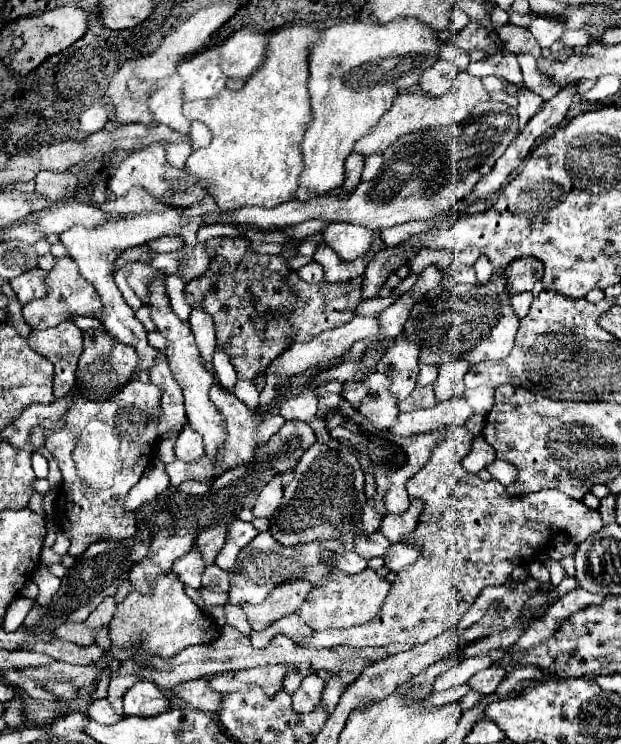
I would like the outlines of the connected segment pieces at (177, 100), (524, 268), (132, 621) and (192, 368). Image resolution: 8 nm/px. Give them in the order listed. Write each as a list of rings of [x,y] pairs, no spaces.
[[[164,88],[158,90],[158,98],[148,100],[148,108],[154,114],[154,120],[160,124],[178,130],[180,134],[190,132],[190,122],[182,114],[182,88]]]
[[[518,258],[512,262],[506,270],[508,274],[508,286],[512,288],[512,294],[532,290],[532,286],[542,278],[544,264],[536,258]]]
[[[174,574],[158,576],[150,582],[150,594],[138,594],[138,590],[130,590],[122,604],[116,608],[116,616],[110,624],[110,640],[128,650],[132,640],[138,640],[142,650],[148,654],[172,658],[180,650],[194,644],[210,644],[220,636],[220,628],[216,622],[206,616],[198,606],[184,594],[184,586]]]
[[[160,272],[158,274],[158,280],[152,282],[150,286],[150,310],[152,310],[152,320],[158,328],[160,334],[164,334],[168,338],[168,348],[164,350],[164,354],[168,356],[168,362],[170,362],[170,370],[172,374],[176,376],[176,382],[180,384],[182,392],[184,392],[184,406],[186,406],[186,418],[188,418],[188,424],[198,432],[202,434],[204,438],[204,448],[206,448],[206,454],[214,456],[216,450],[224,444],[224,438],[226,438],[226,430],[224,430],[224,420],[220,416],[220,412],[216,410],[216,406],[210,402],[208,398],[208,392],[212,388],[212,374],[204,370],[204,366],[200,364],[200,352],[196,348],[196,342],[194,342],[194,336],[190,332],[190,324],[186,322],[180,322],[176,318],[176,314],[172,312],[170,308],[170,302],[164,294],[164,274]]]

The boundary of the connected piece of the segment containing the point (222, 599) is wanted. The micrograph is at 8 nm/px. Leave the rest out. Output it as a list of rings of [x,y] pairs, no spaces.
[[[200,588],[200,594],[202,594],[202,598],[204,598],[204,602],[206,602],[208,606],[226,604],[226,602],[228,602],[228,592],[214,592],[214,590]]]

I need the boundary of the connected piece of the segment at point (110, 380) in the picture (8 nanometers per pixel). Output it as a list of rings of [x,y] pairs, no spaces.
[[[88,330],[84,334],[84,352],[78,362],[74,388],[86,400],[108,400],[126,386],[126,382],[134,376],[136,366],[138,366],[138,354],[132,346],[114,342],[108,332]]]

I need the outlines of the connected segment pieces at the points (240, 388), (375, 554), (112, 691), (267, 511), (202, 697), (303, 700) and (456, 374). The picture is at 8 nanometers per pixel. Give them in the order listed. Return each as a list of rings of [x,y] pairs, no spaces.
[[[238,380],[236,386],[234,386],[234,394],[236,394],[252,412],[258,408],[258,396],[260,396],[260,392],[256,390],[256,386],[254,386],[252,382],[248,382],[248,380]]]
[[[374,532],[374,534],[370,534],[370,536],[358,536],[356,540],[354,540],[354,546],[356,546],[356,552],[362,556],[362,558],[366,558],[366,560],[370,560],[370,558],[384,558],[386,554],[388,554],[388,548],[392,546],[392,544],[388,544],[388,540],[380,534],[380,532]]]
[[[136,674],[116,676],[116,678],[110,680],[110,686],[108,686],[108,700],[110,700],[110,704],[112,704],[118,712],[122,712],[122,696],[124,696],[124,692],[126,692],[130,686],[134,686],[138,680],[140,680],[140,678],[138,678]]]
[[[276,476],[272,478],[258,494],[254,506],[252,506],[252,514],[256,518],[270,518],[276,510],[276,506],[282,500],[282,478]]]
[[[208,677],[197,678],[184,684],[179,684],[171,690],[178,698],[187,702],[202,712],[216,712],[222,696],[212,692],[208,686]]]
[[[316,674],[306,676],[302,686],[292,694],[294,710],[296,712],[312,712],[314,706],[320,702],[322,690],[324,690],[324,682]]]
[[[448,362],[442,364],[438,368],[438,378],[434,382],[434,392],[436,392],[436,400],[450,400],[454,396],[460,396],[464,390],[464,374],[466,370],[462,370],[462,366],[458,366],[456,362]]]

